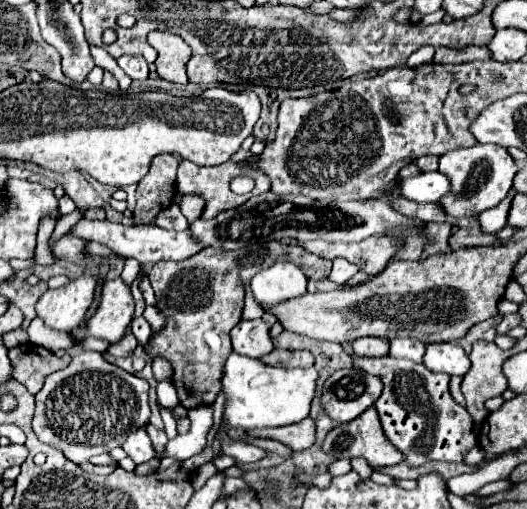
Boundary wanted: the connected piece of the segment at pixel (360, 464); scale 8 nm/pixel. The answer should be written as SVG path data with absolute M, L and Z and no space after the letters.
M353 458L353 460L351 460L351 466L353 466L353 470L361 476L361 480L369 480L371 474L373 474L373 468L371 468L363 458Z

